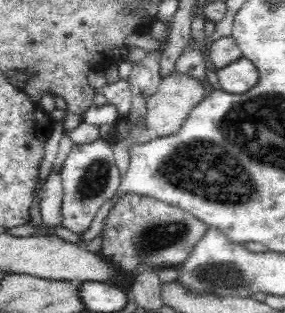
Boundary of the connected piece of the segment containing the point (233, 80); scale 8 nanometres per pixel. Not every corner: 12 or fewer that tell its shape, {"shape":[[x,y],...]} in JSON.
{"shape":[[245,57],[217,70],[220,90],[245,94],[257,85]]}

